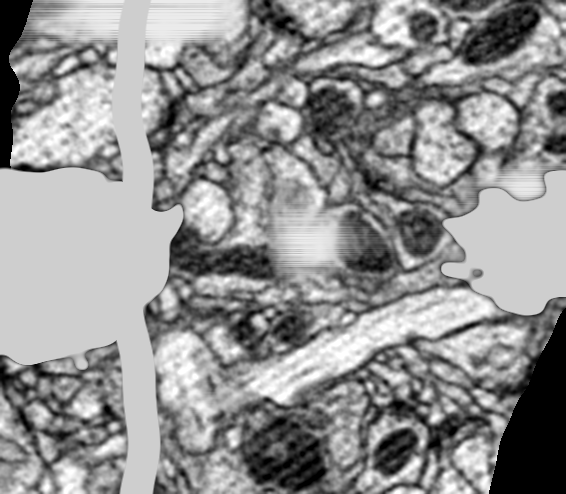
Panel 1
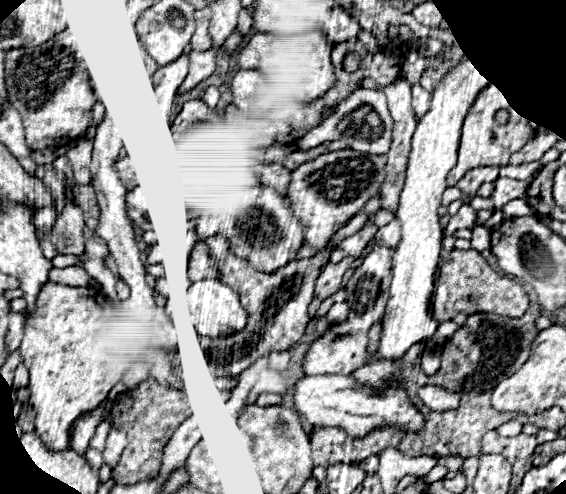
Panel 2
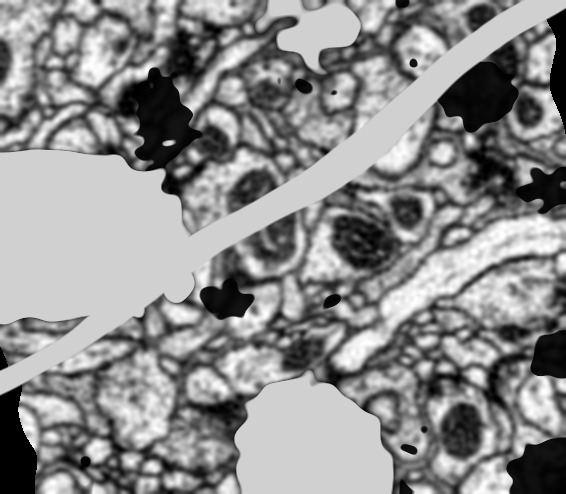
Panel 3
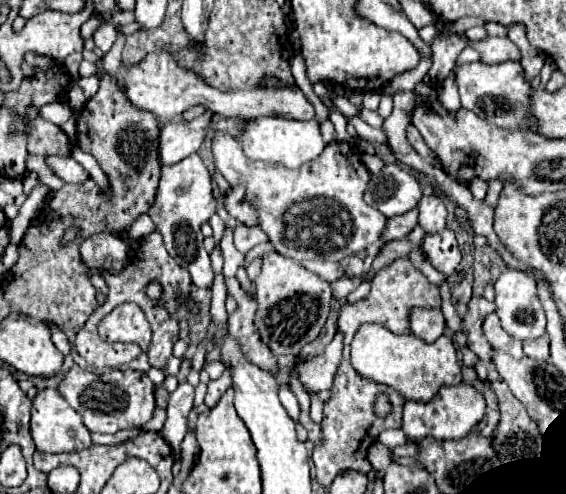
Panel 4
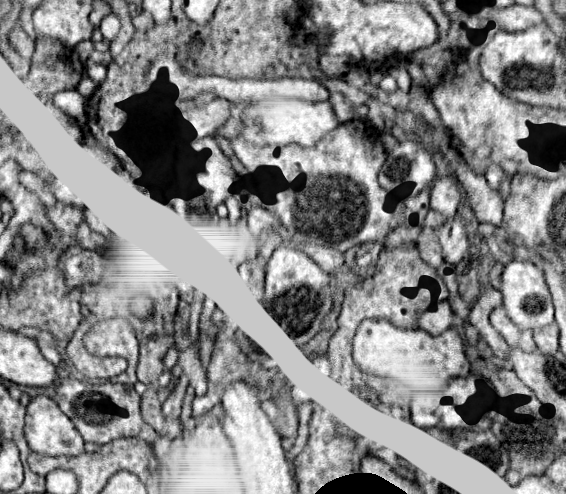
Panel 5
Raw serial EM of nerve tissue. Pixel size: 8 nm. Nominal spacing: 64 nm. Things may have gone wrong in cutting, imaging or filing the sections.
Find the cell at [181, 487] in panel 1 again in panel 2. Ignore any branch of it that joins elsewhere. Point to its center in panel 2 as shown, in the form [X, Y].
[452, 463]

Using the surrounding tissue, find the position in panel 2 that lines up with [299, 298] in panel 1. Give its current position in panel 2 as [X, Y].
[346, 263]

